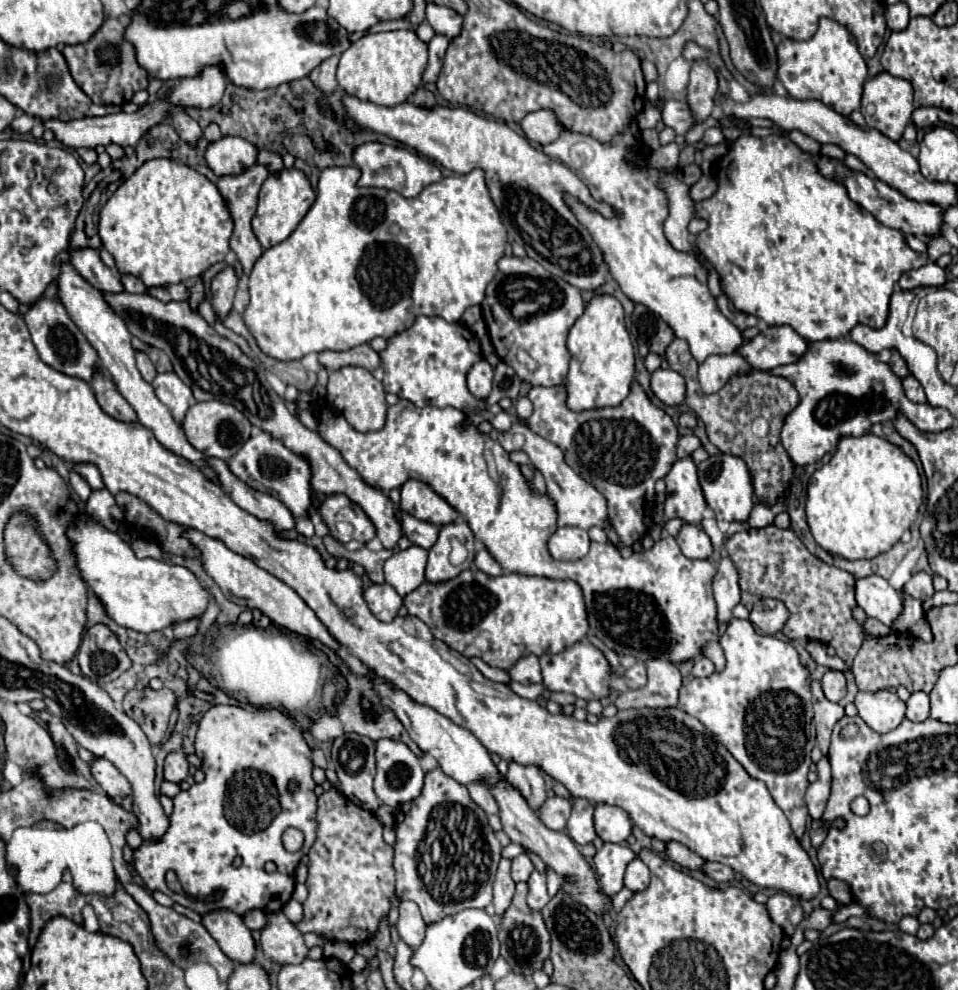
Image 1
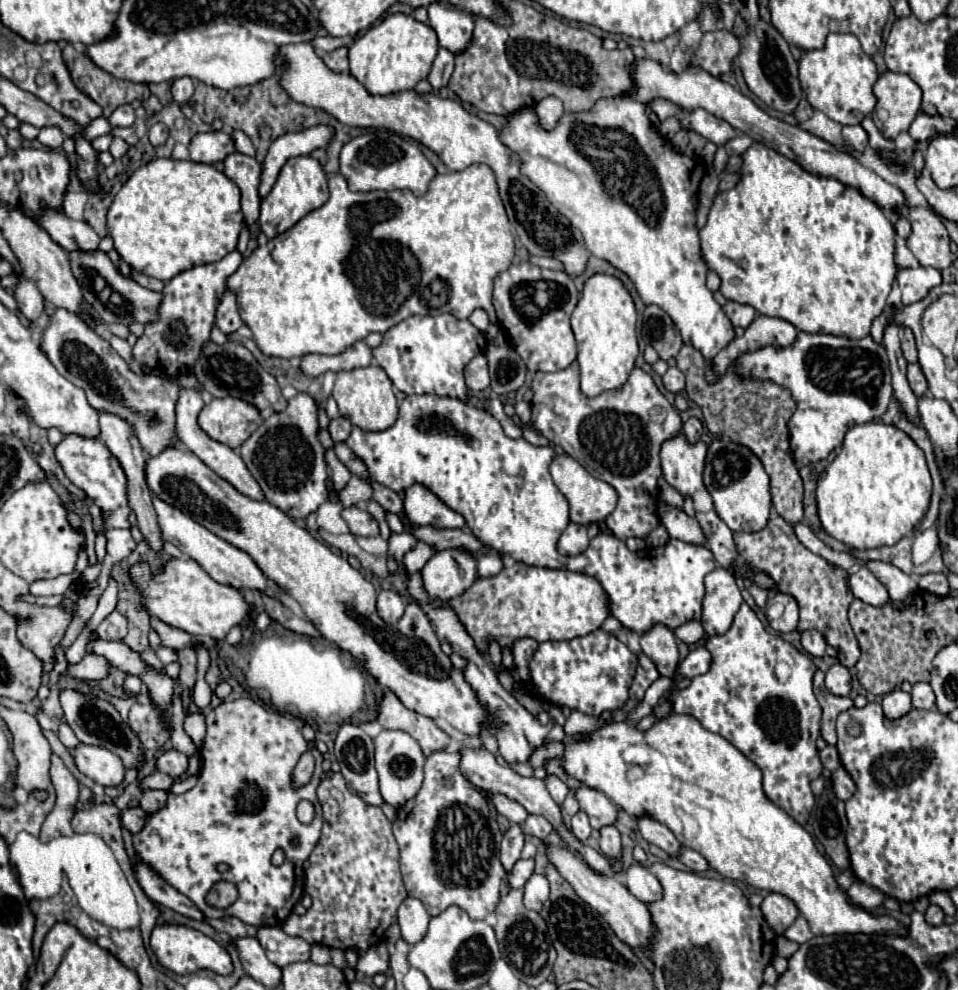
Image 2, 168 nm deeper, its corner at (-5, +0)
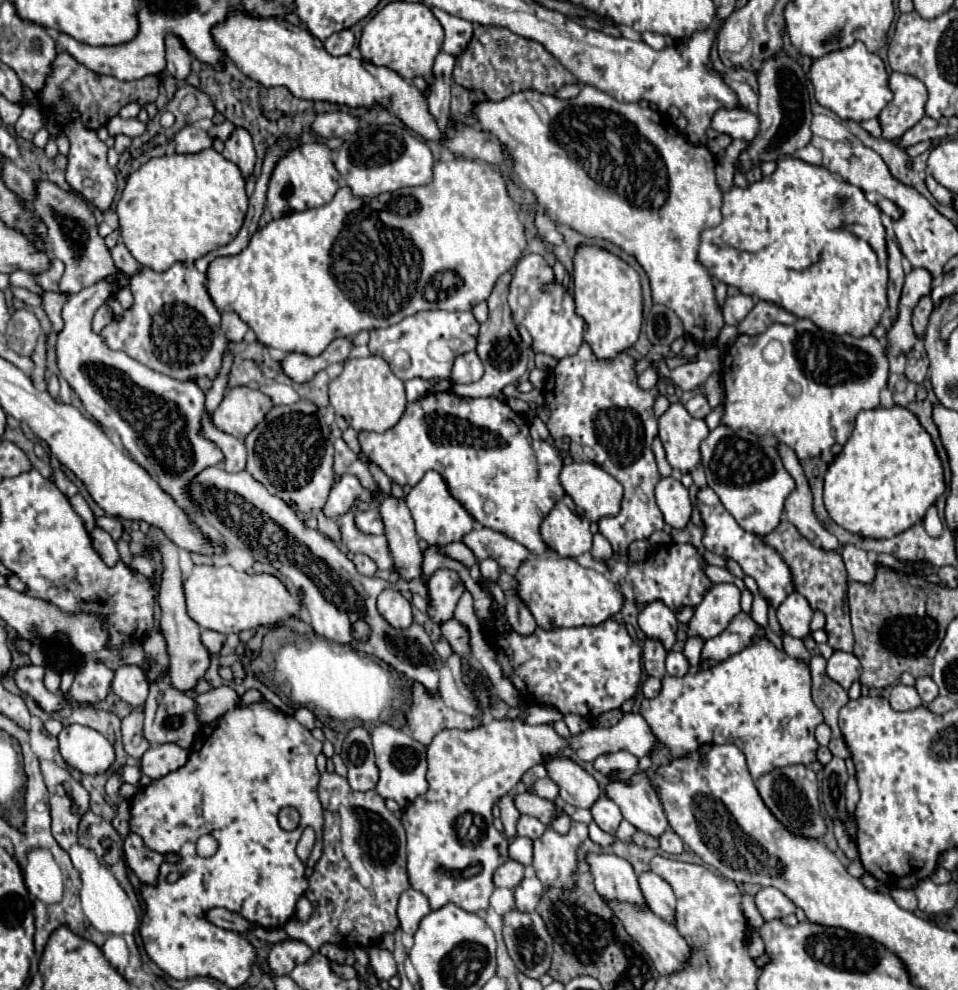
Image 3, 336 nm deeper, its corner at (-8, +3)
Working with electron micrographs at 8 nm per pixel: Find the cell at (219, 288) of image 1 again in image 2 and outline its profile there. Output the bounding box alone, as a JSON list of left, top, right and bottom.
[216,292,242,336]

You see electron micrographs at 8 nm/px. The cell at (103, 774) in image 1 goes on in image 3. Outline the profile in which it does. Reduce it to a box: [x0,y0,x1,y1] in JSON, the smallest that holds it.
[57,725,115,773]

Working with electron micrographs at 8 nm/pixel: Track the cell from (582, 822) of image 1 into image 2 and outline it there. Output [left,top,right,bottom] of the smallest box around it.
[570,812,592,842]

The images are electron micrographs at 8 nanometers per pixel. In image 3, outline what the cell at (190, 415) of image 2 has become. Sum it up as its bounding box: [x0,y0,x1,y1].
[201,411,245,473]

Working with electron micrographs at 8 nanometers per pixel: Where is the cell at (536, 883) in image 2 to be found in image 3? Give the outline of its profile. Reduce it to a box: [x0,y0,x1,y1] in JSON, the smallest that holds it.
[515,865,543,913]

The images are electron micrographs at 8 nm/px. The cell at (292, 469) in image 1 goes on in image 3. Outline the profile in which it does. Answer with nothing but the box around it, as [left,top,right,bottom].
[245,401,335,513]

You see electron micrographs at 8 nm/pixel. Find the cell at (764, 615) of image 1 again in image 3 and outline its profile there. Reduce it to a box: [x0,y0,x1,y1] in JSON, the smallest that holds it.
[777,591,813,637]

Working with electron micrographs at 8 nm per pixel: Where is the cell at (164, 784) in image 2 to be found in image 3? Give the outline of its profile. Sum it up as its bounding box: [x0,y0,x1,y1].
[121,763,141,785]

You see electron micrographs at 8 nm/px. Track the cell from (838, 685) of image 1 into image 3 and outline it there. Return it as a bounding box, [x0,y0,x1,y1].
[827,651,861,689]

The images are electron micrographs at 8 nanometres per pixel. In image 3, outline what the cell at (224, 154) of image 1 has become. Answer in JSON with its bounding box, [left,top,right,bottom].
[175,125,213,153]

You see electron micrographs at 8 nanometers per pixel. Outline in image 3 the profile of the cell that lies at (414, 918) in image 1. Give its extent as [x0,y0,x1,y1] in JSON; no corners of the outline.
[397,889,429,935]

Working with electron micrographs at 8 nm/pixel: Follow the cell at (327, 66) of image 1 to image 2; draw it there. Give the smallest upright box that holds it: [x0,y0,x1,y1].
[322,46,348,72]

